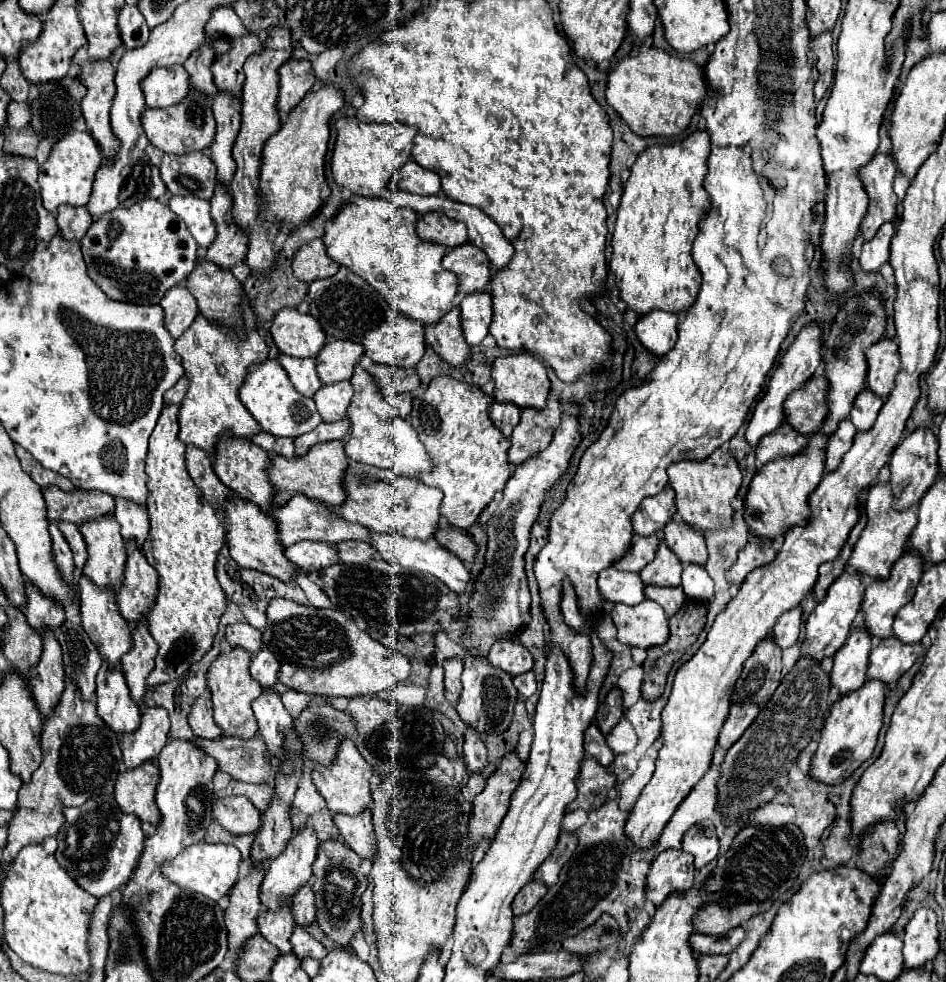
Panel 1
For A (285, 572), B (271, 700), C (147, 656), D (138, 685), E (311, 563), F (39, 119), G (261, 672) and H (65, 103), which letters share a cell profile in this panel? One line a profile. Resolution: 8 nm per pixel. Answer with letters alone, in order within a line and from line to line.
A
B
C D
E
F H
G

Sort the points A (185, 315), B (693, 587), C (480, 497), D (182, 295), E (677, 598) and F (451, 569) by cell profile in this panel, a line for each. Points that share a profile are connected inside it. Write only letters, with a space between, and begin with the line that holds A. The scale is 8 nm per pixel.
A D
B
C
E
F

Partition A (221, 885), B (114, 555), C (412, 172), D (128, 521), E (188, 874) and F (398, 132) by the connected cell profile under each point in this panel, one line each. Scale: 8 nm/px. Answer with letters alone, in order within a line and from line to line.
A E
B
C
D
F

